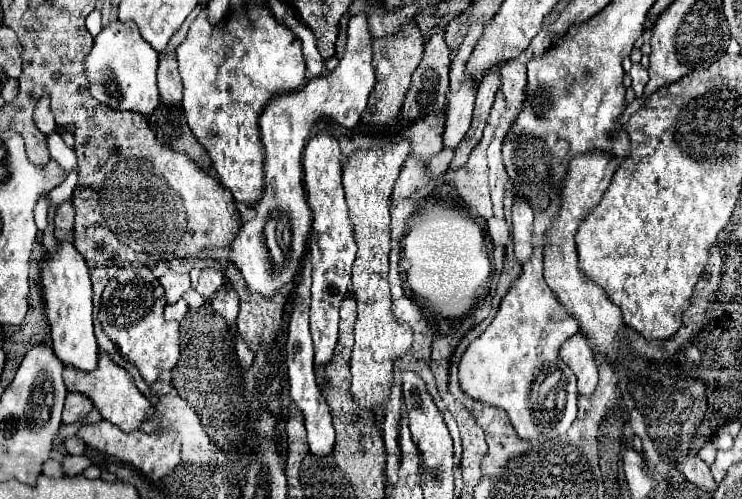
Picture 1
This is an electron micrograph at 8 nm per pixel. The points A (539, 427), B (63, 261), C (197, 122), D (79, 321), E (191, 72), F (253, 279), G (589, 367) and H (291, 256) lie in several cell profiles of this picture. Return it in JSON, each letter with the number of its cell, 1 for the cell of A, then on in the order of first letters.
{"A":1,"B":2,"C":3,"D":2,"E":3,"F":4,"G":5,"H":4}

